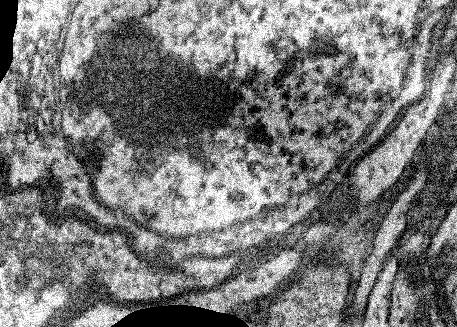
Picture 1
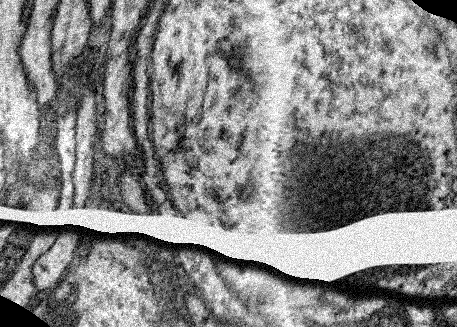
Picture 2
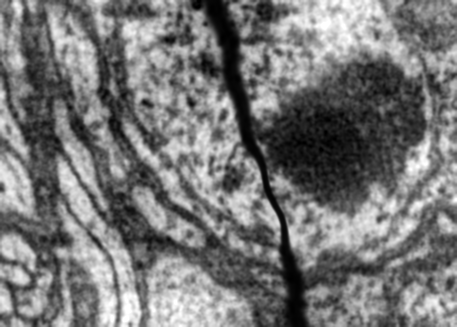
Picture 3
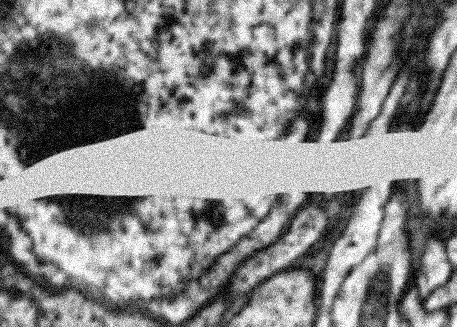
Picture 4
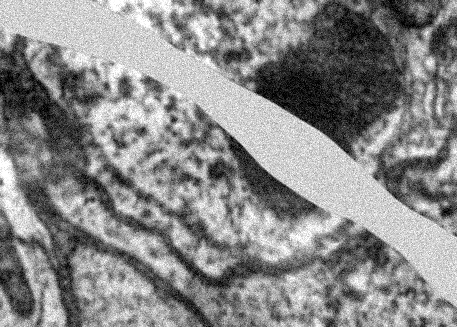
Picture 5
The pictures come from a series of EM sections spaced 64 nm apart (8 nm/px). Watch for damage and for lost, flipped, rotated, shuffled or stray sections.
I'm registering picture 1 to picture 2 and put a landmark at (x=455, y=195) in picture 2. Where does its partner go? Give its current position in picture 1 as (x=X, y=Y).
(x=58, y=49)

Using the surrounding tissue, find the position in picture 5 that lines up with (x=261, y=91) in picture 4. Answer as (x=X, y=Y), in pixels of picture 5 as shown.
(x=113, y=116)

